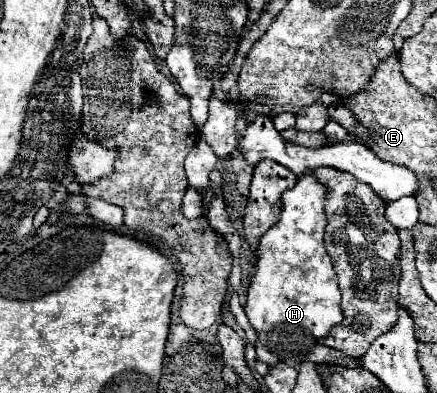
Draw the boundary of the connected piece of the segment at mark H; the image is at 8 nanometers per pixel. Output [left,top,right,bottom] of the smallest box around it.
[243,171,343,367]

